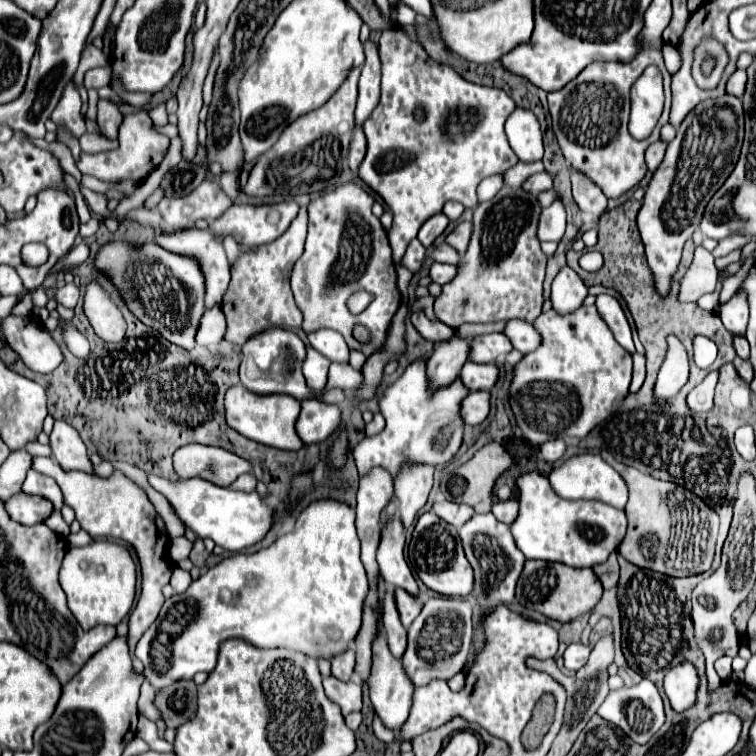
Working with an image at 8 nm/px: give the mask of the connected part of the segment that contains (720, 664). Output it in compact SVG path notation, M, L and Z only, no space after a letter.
M721 657L721 659L717 659L717 661L715 661L715 669L717 669L717 673L719 673L719 677L721 677L723 681L727 681L727 679L733 675L731 659L729 659L729 657Z

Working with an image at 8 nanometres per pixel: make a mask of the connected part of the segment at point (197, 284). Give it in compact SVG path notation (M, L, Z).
M119 239L99 247L93 267L117 287L129 311L143 325L187 351L195 347L195 333L205 313L205 277L195 257L171 253L157 243L131 245Z

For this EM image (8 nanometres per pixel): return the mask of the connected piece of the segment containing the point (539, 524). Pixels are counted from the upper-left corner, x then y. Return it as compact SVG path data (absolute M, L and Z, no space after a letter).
M533 471L517 477L519 515L509 525L515 545L527 559L559 561L571 567L593 567L605 563L617 551L627 531L623 511L601 501L567 501L555 495L545 475Z

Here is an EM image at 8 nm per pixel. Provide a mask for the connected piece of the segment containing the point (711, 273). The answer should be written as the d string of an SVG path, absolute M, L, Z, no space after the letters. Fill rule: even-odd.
M697 245L695 259L681 279L679 301L697 301L701 295L711 293L717 285L718 273L713 255L701 245Z

